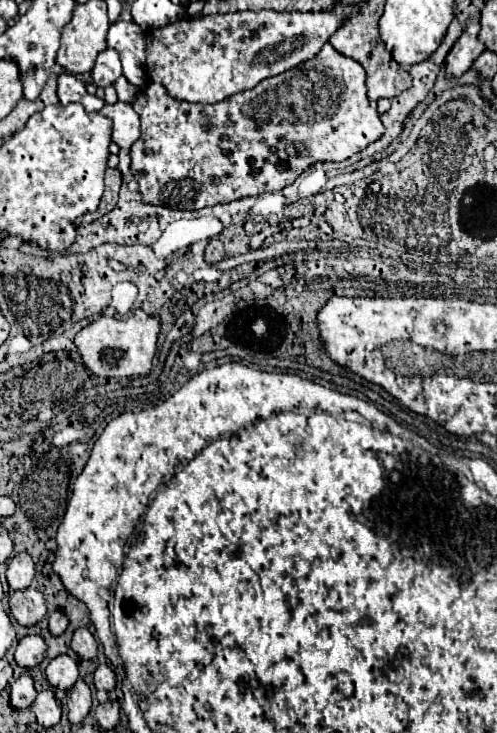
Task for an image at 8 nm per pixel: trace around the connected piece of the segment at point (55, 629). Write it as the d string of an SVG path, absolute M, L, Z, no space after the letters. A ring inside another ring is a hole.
M63 611L51 613L51 615L49 615L49 633L51 633L53 637L63 635L65 629L67 629L67 623L69 623L69 621L67 621L67 617L65 617Z

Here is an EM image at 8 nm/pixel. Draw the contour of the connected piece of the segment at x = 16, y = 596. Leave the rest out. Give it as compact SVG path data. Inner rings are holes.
M35 587L9 593L9 607L11 607L11 615L23 627L31 627L39 623L47 613L45 599Z

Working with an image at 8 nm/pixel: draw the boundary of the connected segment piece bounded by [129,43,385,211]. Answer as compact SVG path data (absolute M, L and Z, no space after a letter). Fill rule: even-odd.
M325 43L311 59L285 73L267 77L253 89L235 93L219 103L187 103L169 97L159 83L141 89L133 109L141 117L141 137L131 145L131 173L139 183L141 199L169 209L203 209L207 205L279 191L291 185L303 171L323 161L345 161L383 137L385 127L377 107L367 99L365 71L359 61L345 57Z

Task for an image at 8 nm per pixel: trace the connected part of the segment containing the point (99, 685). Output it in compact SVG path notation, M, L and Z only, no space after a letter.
M99 665L93 677L95 689L103 689L103 691L113 691L115 689L115 673L107 667L107 665Z

